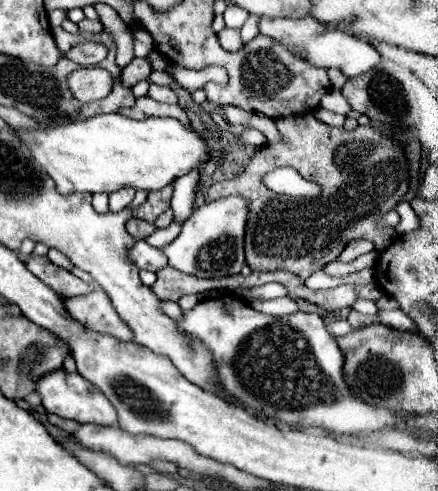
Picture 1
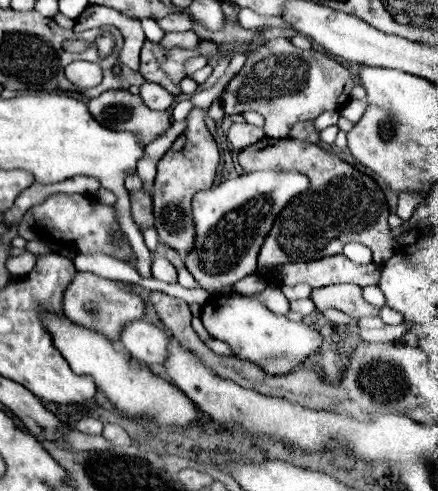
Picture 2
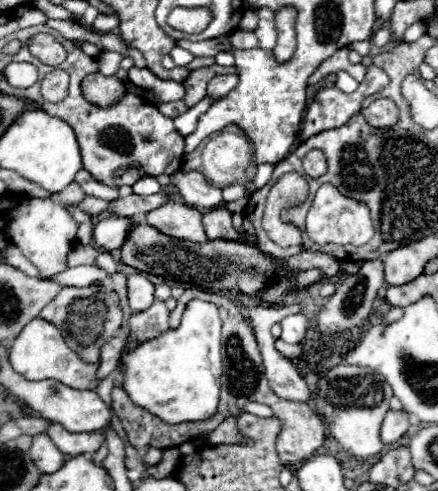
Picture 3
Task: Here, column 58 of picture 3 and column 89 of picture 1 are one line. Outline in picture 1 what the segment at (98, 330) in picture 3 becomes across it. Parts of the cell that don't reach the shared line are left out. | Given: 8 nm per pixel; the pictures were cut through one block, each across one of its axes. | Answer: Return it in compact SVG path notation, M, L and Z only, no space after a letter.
M92 290L86 296L62 296L62 306L74 322L84 324L92 332L110 334L122 342L132 340L130 328L120 320L110 298L102 290Z

